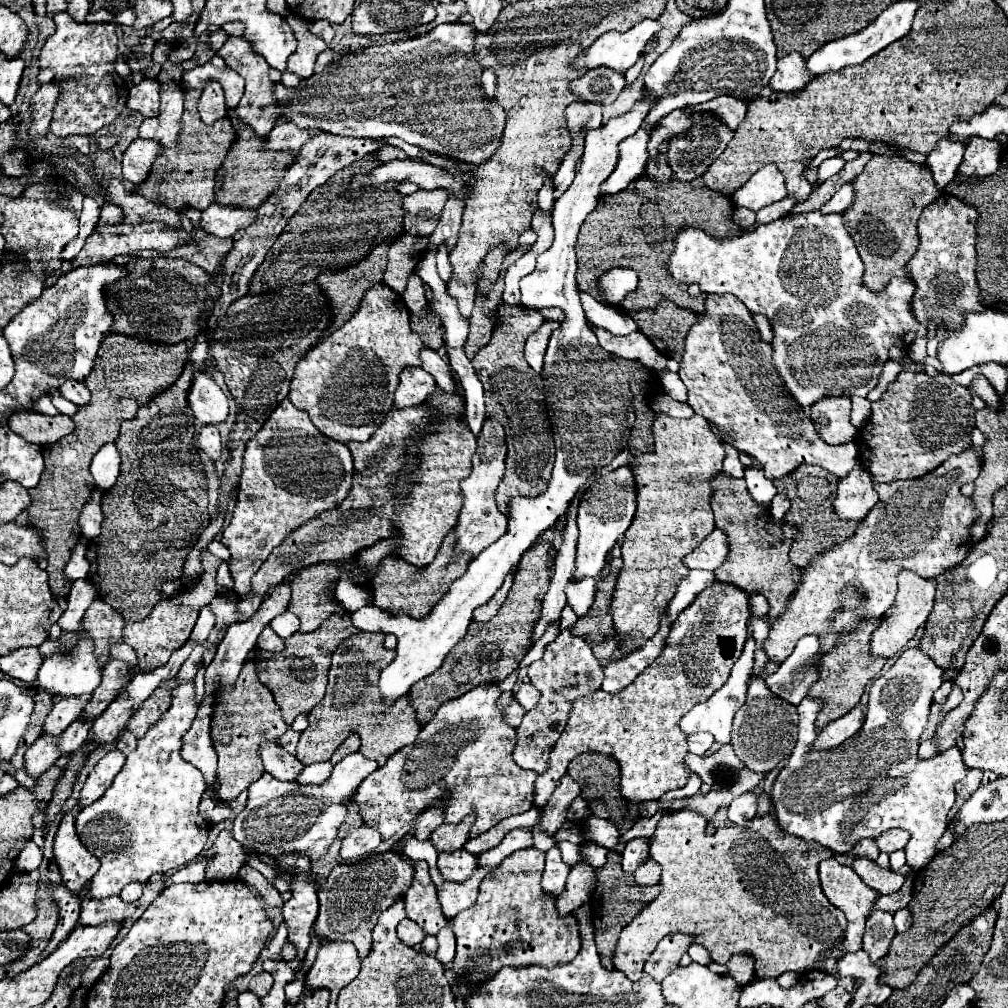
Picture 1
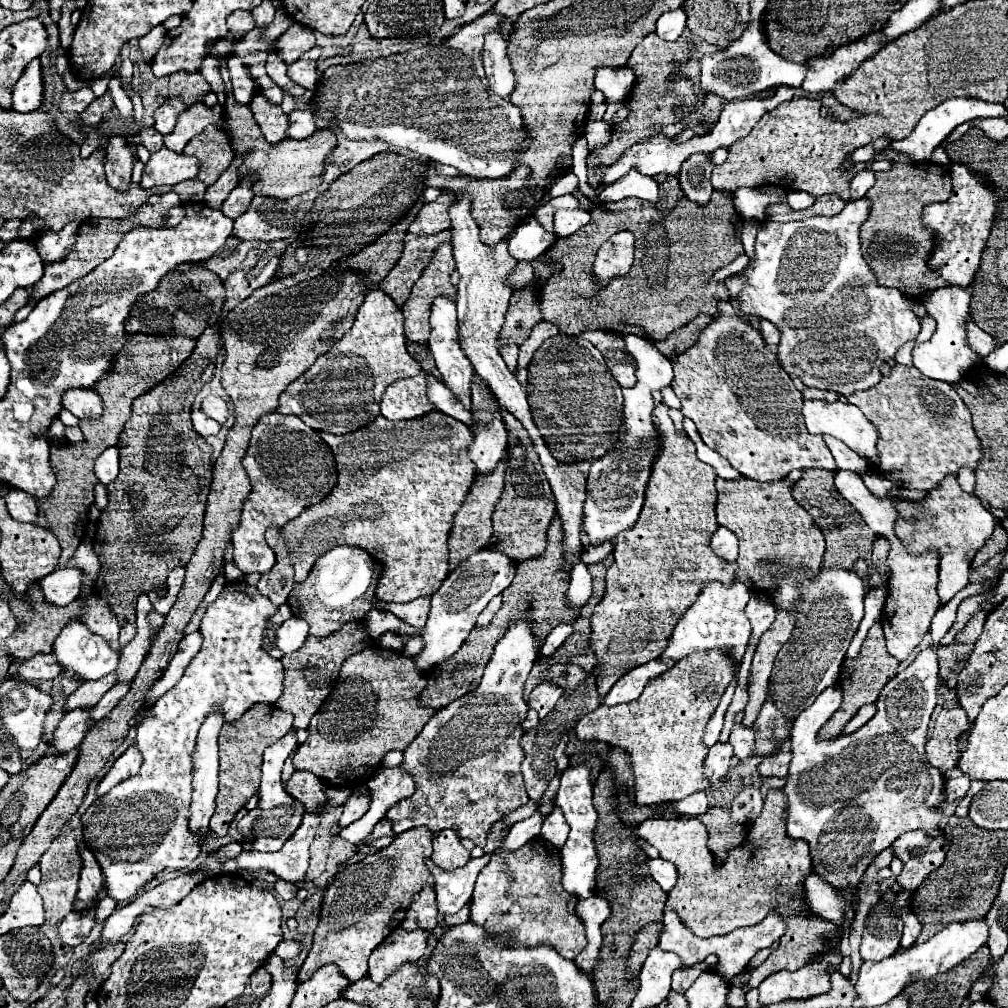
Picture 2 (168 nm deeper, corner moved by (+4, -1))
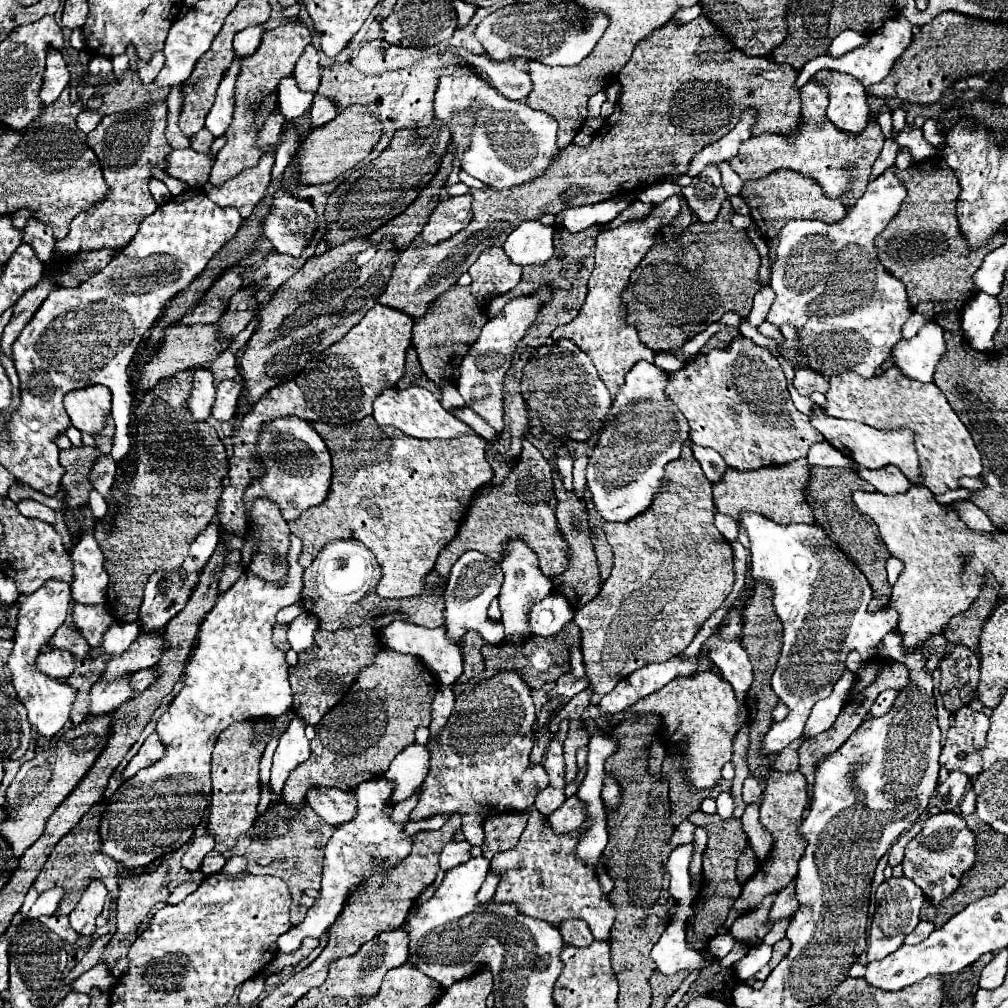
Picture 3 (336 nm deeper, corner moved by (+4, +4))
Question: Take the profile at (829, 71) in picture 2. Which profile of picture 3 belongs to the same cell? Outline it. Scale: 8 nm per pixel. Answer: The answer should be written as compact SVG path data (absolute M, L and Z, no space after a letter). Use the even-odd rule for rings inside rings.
M821 69L815 73L815 79L825 85L829 93L827 117L829 121L845 129L847 133L861 133L869 123L869 105L865 87L847 73L833 69Z

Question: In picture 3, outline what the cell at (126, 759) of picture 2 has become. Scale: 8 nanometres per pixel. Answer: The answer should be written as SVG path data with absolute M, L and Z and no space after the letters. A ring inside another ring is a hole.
M151 733L145 743L141 745L141 749L137 751L137 755L127 763L127 767L123 769L121 777L123 779L131 779L139 769L159 761L159 757L163 757L163 743L159 741L159 737L155 737L155 733Z

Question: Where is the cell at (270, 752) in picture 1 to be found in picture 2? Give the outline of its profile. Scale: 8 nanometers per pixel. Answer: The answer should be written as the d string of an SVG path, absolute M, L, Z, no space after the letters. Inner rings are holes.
M293 772L287 790L307 810L321 810L323 802L327 802L327 786L311 772Z

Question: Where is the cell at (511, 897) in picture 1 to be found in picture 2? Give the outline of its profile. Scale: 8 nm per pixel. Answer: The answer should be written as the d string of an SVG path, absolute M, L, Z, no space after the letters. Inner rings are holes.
M537 836L531 842L527 842L525 846L521 846L519 850L499 848L491 854L489 864L481 870L481 874L477 878L477 884L475 884L473 902L471 902L471 918L469 920L479 924L479 926L485 926L485 930L489 934L509 932L515 940L531 944L531 946L541 944L541 942L549 942L563 958L573 960L587 946L585 926L575 914L577 902L579 902L579 898L571 898L571 894L567 894L567 890L563 890L559 848L549 844L549 850L547 850L545 840L541 836Z

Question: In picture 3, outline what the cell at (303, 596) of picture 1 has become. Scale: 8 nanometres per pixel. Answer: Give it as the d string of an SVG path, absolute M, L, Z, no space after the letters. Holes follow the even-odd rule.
M343 539L327 543L313 559L311 567L303 573L303 605L319 619L319 629L335 631L339 627L353 627L369 623L369 617L379 617L375 627L383 627L393 619L411 621L423 627L443 625L443 597L433 593L433 587L441 583L439 575L431 571L425 579L425 591L407 599L383 599L377 597L375 585L381 577L381 569L373 553L357 539Z

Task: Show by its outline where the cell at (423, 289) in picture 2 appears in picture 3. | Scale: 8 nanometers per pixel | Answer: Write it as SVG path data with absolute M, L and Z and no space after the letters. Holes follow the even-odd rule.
M451 285L443 295L431 301L427 313L413 321L413 347L417 349L425 375L433 379L437 385L441 383L441 377L455 381L459 363L463 361L465 353L473 345L485 323L487 323L487 315L475 309L475 299L471 297L469 287ZM471 323L477 325L475 331L471 331Z

